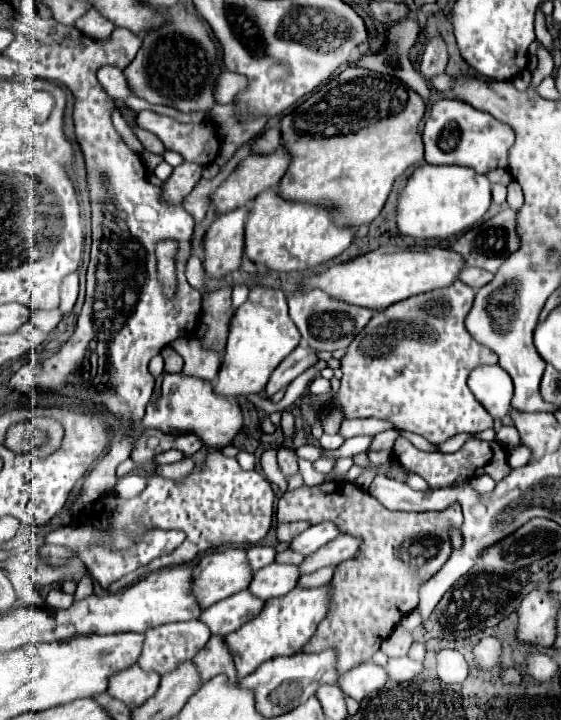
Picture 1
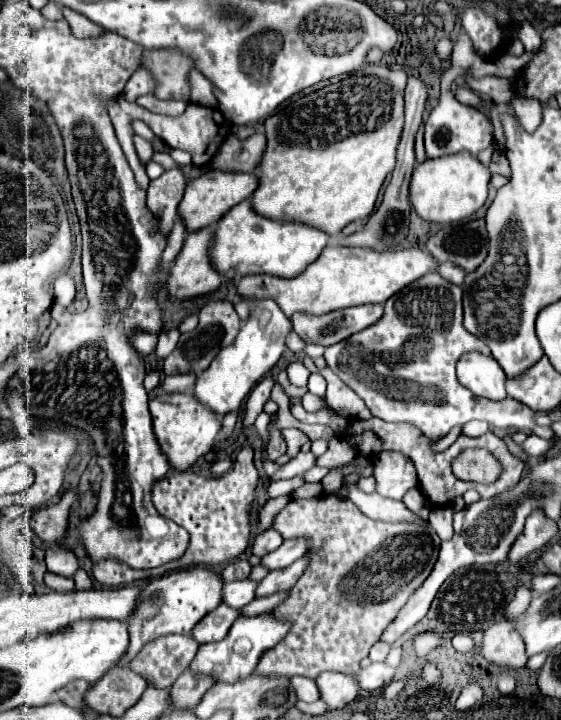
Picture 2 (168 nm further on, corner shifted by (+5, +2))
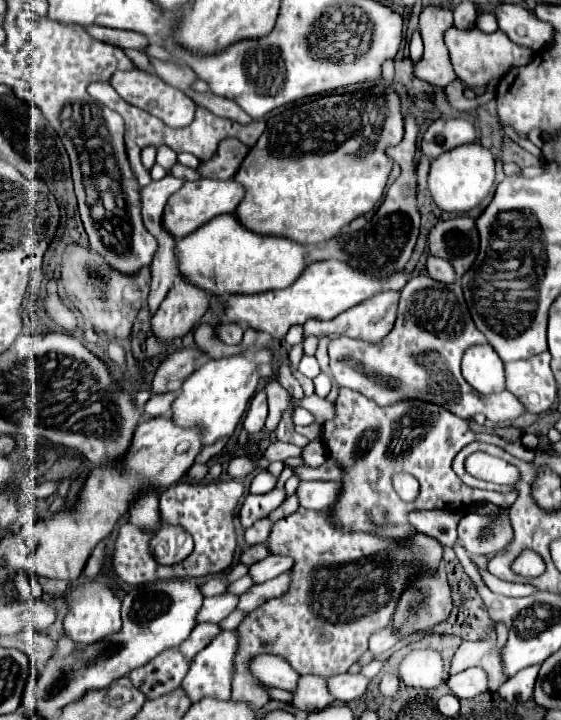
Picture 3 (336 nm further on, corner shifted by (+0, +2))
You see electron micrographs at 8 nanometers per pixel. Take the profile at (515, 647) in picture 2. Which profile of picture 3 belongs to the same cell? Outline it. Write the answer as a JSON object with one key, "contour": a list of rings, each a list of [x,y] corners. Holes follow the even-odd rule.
{"contour":[[[495,640],[463,642],[457,648],[457,652],[453,654],[449,674],[457,674],[457,672],[463,672],[473,666],[483,668],[487,674],[487,680],[489,680],[487,688],[489,688],[489,692],[495,692],[505,682],[505,676],[501,676],[501,658],[499,658],[501,650],[491,652],[493,646],[495,646]]]}

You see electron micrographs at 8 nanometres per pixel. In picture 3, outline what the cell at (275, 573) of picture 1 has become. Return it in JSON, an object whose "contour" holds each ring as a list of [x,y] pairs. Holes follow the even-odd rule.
{"contour":[[[219,594],[213,598],[205,598],[195,620],[197,620],[197,624],[201,624],[201,622],[217,624],[227,614],[231,614],[235,610],[235,606],[237,606],[237,596],[233,596],[233,594]]]}

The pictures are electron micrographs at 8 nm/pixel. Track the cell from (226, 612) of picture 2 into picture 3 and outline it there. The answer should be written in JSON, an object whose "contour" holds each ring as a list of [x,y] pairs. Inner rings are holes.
{"contour":[[[197,624],[197,626],[193,628],[193,632],[189,634],[189,638],[179,646],[181,654],[183,654],[187,660],[191,660],[191,658],[193,658],[201,648],[205,648],[219,632],[221,632],[221,630],[219,630],[217,624]]]}

